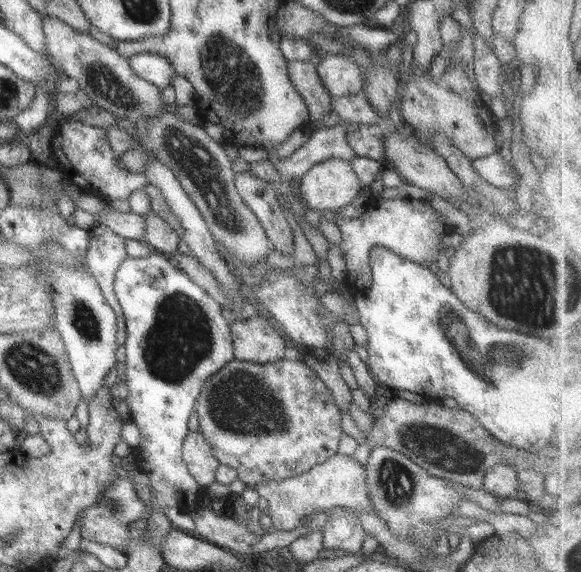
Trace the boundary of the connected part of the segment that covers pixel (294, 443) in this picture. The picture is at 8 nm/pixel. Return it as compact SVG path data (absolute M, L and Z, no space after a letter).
M285 356L277 362L270 363L252 363L238 360L228 362L222 370L206 380L206 385L197 397L194 411L198 413L200 431L204 433L206 441L210 443L210 449L212 449L218 463L236 470L237 478L250 487L264 481L292 478L310 471L310 468L313 468L316 464L328 461L337 454L338 444L344 433L340 426L342 420L341 410L334 403L331 391L325 386L325 383L304 362L287 359Z

